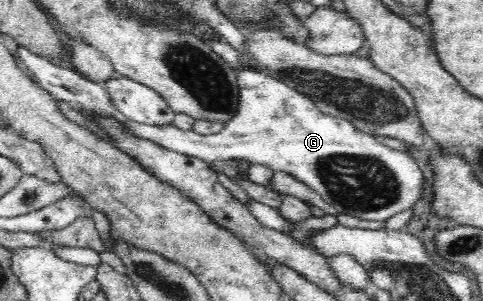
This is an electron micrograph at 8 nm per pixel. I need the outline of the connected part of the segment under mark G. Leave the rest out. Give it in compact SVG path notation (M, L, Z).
M246 66L236 72L240 102L236 114L224 125L224 130L216 134L202 135L192 129L182 130L172 123L162 126L137 123L126 118L126 115L119 116L119 122L132 136L151 140L170 151L194 156L207 163L216 160L248 160L251 164L262 164L273 171L285 172L307 184L334 206L338 214L358 216L362 220L386 220L403 210L412 209L413 204L420 199L424 190L424 176L410 154L393 150L376 141L374 135L356 128L348 119L324 114L307 96L280 80Z

